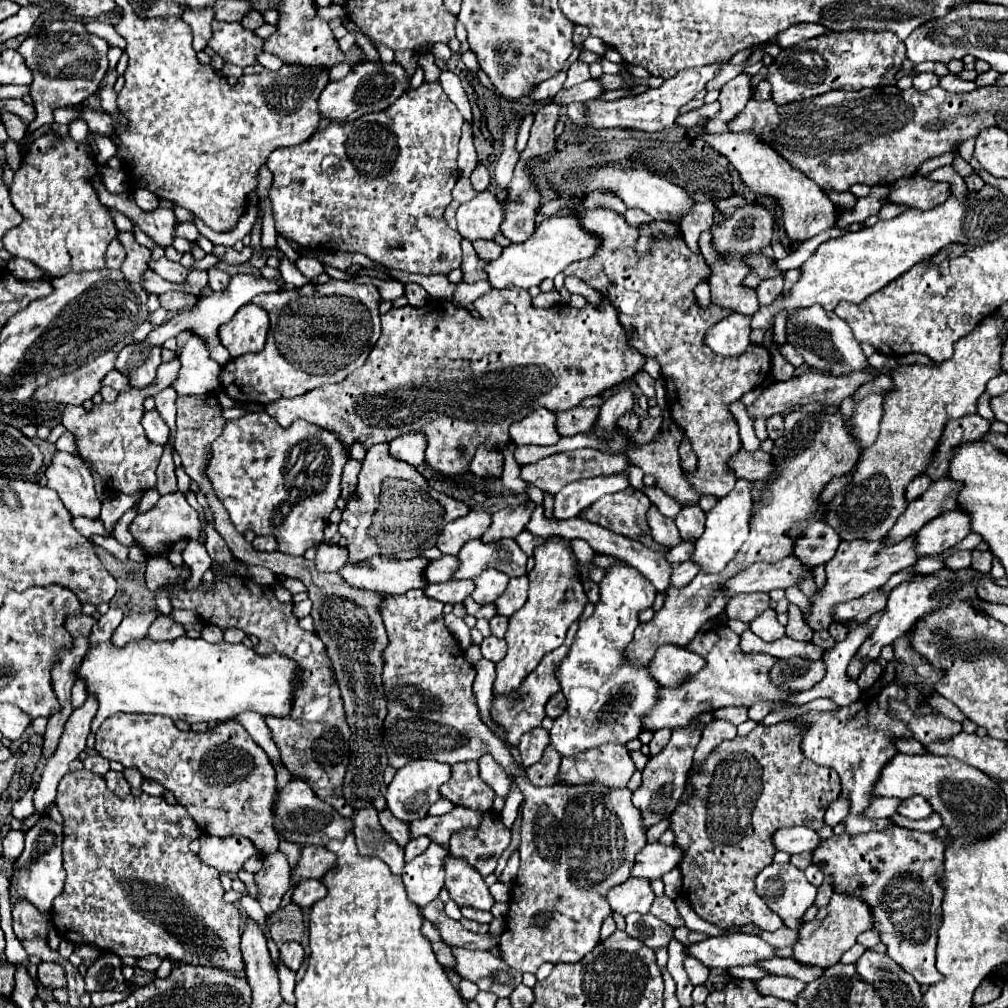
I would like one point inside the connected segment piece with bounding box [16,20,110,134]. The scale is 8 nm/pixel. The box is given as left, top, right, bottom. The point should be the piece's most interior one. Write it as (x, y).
(68, 62)

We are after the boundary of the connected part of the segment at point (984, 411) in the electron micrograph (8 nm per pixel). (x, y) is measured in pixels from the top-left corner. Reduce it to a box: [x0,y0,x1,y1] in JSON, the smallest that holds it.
[978,392,994,422]

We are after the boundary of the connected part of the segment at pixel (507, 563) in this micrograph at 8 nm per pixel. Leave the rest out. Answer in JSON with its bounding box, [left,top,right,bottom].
[452,538,528,580]

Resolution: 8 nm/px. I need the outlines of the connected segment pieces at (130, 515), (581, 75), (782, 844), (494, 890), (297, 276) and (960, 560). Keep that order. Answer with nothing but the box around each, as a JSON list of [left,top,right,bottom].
[[112,508,136,548],[564,62,590,88],[774,826,820,854],[490,882,510,902],[280,256,310,286],[946,550,970,570]]

